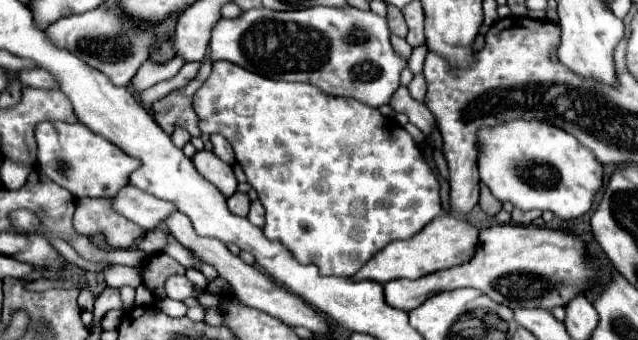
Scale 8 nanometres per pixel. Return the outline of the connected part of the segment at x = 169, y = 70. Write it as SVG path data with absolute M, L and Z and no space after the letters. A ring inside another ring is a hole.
M175 56L167 62L153 62L153 60L147 60L139 72L133 76L133 80L129 82L129 88L135 90L135 92L143 92L159 82L165 82L169 78L173 78L181 68L185 66L185 60L181 56Z

